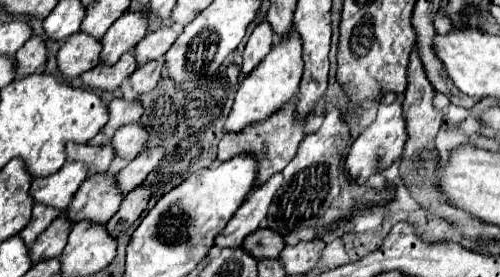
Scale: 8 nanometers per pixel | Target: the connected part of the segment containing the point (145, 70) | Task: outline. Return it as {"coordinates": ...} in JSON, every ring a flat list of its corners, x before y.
{"coordinates":[[150,60,136,68,136,72,130,76,132,88,136,88,136,94,146,94,156,88,156,84,162,80,164,60]]}

